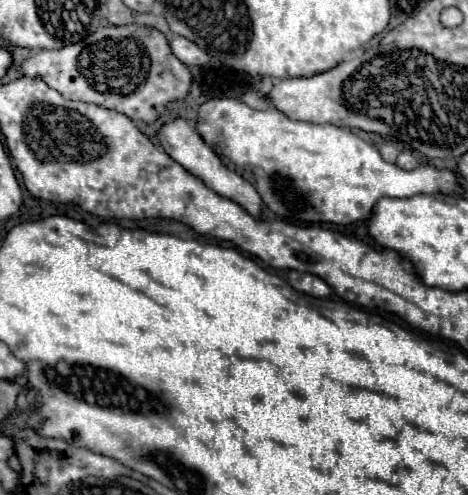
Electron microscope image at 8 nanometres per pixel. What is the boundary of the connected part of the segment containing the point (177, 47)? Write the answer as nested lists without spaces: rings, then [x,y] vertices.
[[[176,36],[172,42],[170,42],[170,48],[172,52],[188,66],[204,66],[210,62],[210,56],[198,48],[194,42],[190,42],[188,38],[182,38],[182,36]]]

